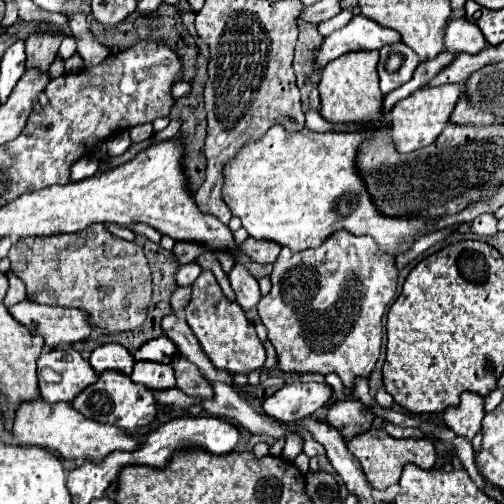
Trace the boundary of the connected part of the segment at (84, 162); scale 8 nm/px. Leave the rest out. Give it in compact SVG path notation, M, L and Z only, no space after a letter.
M83 156L79 162L75 162L71 166L71 180L77 182L77 180L85 180L89 176L95 176L99 172L99 160L95 162L93 158L89 156Z

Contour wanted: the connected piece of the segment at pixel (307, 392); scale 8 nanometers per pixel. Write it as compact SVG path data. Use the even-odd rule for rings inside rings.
M285 384L273 396L269 396L261 406L263 412L279 422L301 422L311 416L317 408L325 406L331 398L329 384Z

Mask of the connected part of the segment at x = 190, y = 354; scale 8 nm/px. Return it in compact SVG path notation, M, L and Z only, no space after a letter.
M169 314L161 320L161 328L163 332L171 338L171 342L181 348L181 352L185 352L185 356L189 360L193 360L193 364L199 366L199 370L203 372L203 376L209 380L209 382L225 382L225 384L231 384L233 376L231 374L225 374L223 370L217 370L211 366L209 358L201 352L201 346L197 344L197 338L191 334L191 328L189 324L185 324L183 318L179 318L181 314Z

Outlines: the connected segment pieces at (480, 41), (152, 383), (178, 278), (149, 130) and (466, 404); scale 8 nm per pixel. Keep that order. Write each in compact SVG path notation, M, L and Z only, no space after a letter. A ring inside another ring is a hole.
M449 20L445 28L445 48L449 52L467 52L477 54L483 48L487 48L485 36L479 32L477 24L461 20Z
M137 362L131 374L133 382L139 382L151 390L175 388L175 374L169 364L157 362Z
M197 262L179 266L179 270L175 274L175 284L177 286L191 286L199 274L201 274L201 266Z
M139 124L139 126L133 126L129 130L129 134L131 134L133 142L143 142L143 140L153 136L153 126L151 124Z
M465 392L461 396L461 404L457 408L447 408L441 418L445 420L445 424L457 434L463 436L467 440L473 440L475 434L481 430L481 420L485 416L483 410L483 398L473 394L473 392Z

